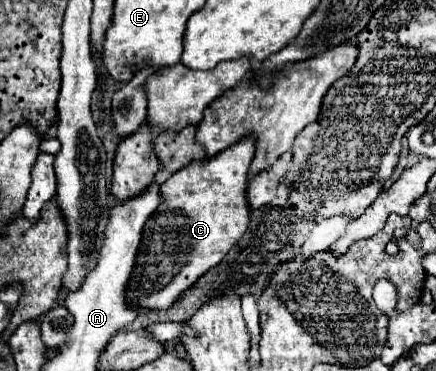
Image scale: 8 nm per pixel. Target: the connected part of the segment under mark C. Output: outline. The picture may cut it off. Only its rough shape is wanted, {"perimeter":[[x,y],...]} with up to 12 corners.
{"perimeter":[[255,140],[163,182],[129,282],[169,308],[245,234]]}

